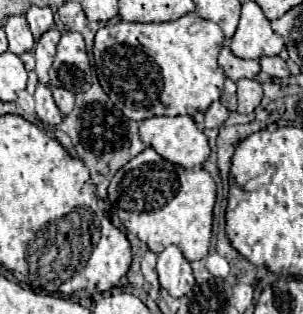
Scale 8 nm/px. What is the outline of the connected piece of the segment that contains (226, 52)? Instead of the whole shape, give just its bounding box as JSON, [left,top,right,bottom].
[219,40,259,82]

